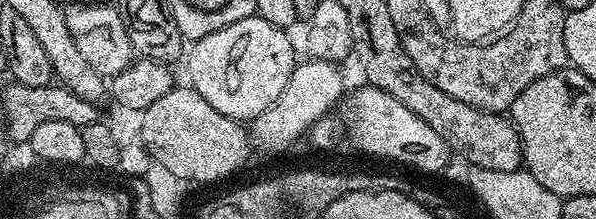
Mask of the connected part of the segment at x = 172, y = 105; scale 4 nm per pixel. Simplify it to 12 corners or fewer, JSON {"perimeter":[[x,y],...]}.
{"perimeter":[[191,85],[139,112],[139,142],[177,181],[247,161],[249,132]]}

